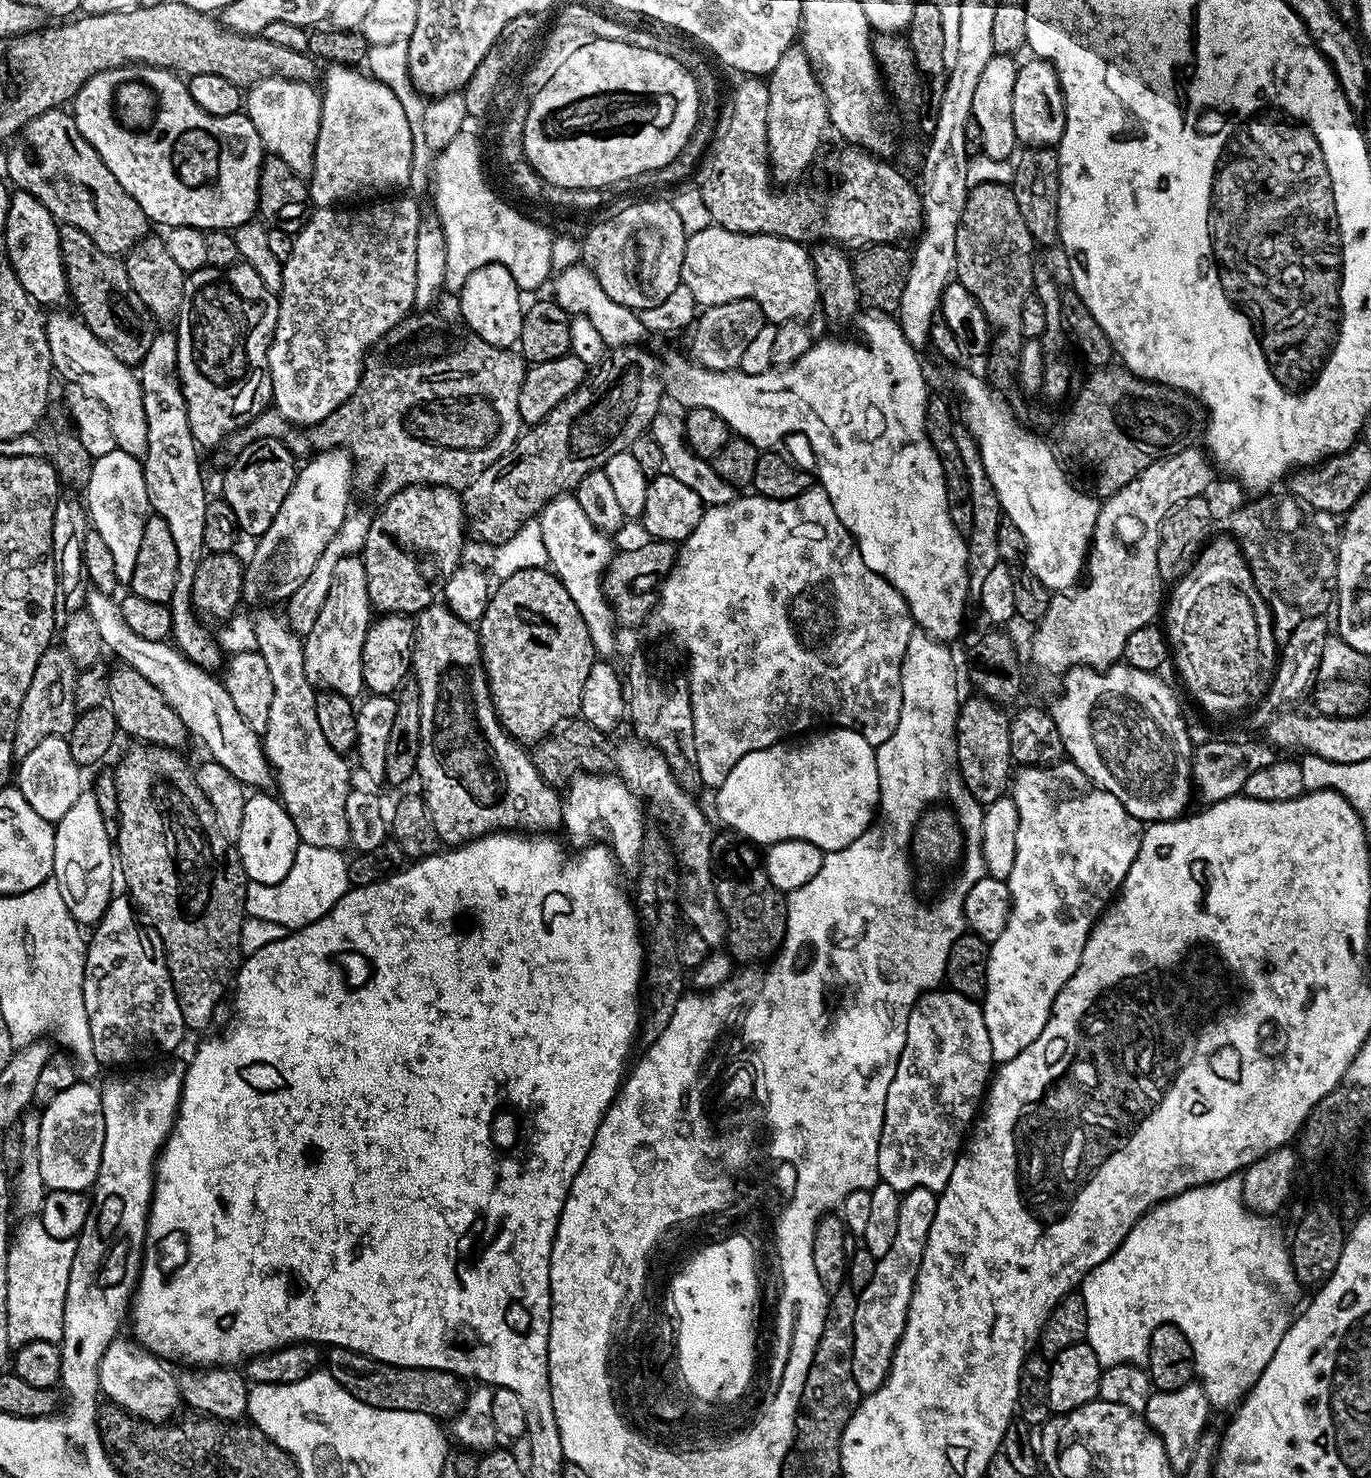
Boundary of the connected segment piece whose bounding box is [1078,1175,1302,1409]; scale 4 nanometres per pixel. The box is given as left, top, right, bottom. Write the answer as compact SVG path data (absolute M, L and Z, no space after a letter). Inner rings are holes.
M1239 1175L1227 1176L1225 1180L1215 1180L1212 1184L1203 1184L1197 1188L1186 1190L1182 1194L1172 1196L1161 1204L1154 1207L1143 1216L1138 1223L1126 1234L1124 1241L1094 1270L1090 1270L1084 1277L1084 1283L1078 1291L1086 1302L1086 1318L1088 1319L1088 1334L1086 1342L1098 1354L1098 1362L1101 1369L1119 1364L1138 1364L1141 1366L1148 1363L1148 1347L1150 1346L1150 1334L1163 1324L1173 1324L1186 1334L1186 1338L1192 1347L1194 1362L1196 1363L1196 1376L1199 1383L1204 1385L1204 1392L1208 1395L1209 1405L1213 1409L1228 1408L1239 1405L1248 1389L1254 1386L1254 1382L1266 1370L1270 1358L1274 1358L1274 1350L1278 1350L1278 1342L1282 1342L1284 1332L1288 1329L1290 1315L1288 1316L1288 1303L1296 1300L1302 1291L1302 1285L1297 1280L1292 1269L1292 1254L1289 1241L1286 1239L1286 1232L1275 1224L1273 1217L1268 1214L1253 1214L1244 1206L1244 1186Z

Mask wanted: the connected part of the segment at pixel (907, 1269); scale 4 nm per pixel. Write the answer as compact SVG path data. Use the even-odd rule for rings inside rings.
M915 1188L900 1200L893 1245L876 1261L874 1275L857 1295L854 1322L854 1355L851 1369L862 1394L873 1392L888 1376L897 1342L905 1330L913 1284L925 1252L926 1238L937 1213L937 1193Z

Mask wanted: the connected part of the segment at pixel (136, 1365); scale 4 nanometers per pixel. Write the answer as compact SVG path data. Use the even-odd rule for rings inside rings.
M117 1338L103 1345L98 1356L95 1379L100 1380L99 1391L105 1392L107 1399L119 1408L148 1420L151 1424L162 1424L173 1419L172 1416L182 1408L180 1382L177 1375L168 1370L169 1365L159 1356L141 1348L131 1339ZM129 1340L129 1341L128 1341ZM105 1347L105 1348L104 1348Z

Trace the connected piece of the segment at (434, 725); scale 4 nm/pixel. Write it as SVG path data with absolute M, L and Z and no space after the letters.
M437 602L422 611L415 617L416 640L412 644L412 671L414 682L418 686L420 701L422 702L422 742L418 750L418 762L416 771L418 781L424 789L422 795L428 804L430 818L434 818L434 830L438 830L441 841L448 846L469 844L479 836L490 836L493 832L507 832L519 830L524 834L548 834L559 829L564 823L564 802L561 793L553 785L546 783L538 774L531 755L517 741L508 735L508 731L500 724L498 714L492 705L492 691L488 685L488 675L484 669L484 659L480 656L480 637L477 629L471 623L458 618L450 611L447 604Z

